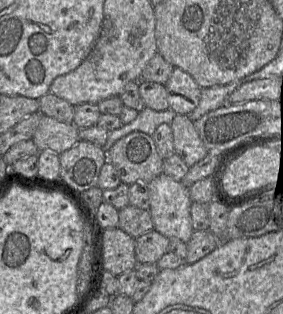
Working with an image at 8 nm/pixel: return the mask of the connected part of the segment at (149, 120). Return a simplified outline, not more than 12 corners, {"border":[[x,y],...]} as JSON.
{"border":[[145,107],[135,120],[110,131],[102,149],[107,154],[115,142],[133,131],[152,136],[162,123],[171,124],[170,108]]}

